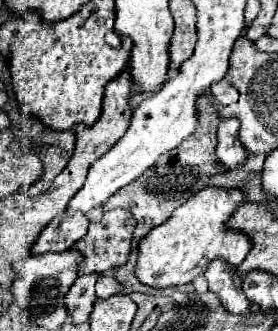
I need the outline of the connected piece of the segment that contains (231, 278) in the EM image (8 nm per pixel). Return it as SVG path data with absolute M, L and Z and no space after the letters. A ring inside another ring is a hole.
M222 259L210 263L204 273L208 289L220 297L220 303L226 311L234 315L250 315L250 301L242 293L242 279L234 273L234 267L226 265Z

